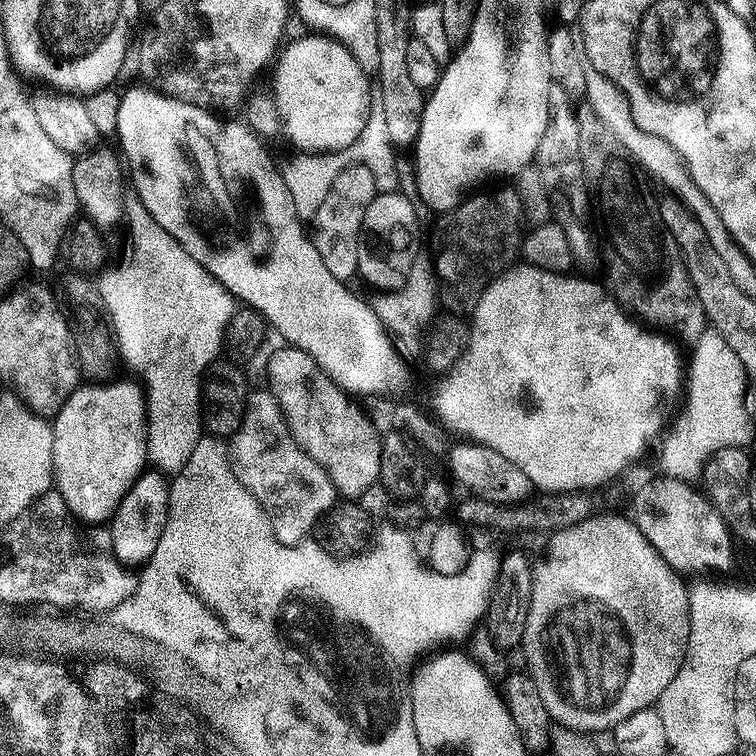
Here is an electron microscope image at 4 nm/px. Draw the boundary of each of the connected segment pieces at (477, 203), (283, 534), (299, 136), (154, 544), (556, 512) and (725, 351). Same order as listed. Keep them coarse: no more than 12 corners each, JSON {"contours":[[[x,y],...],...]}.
{"contours":[[[472,194],[447,213],[434,272],[460,296],[517,259],[522,201]],[[249,391],[234,478],[294,546],[337,504],[274,393]],[[328,36],[293,39],[270,85],[304,154],[344,152],[370,76]],[[145,470],[110,521],[112,552],[147,565],[168,521],[165,474]],[[587,492],[522,504],[467,498],[459,523],[555,534],[593,515]],[[715,330],[695,341],[680,424],[660,464],[701,479],[744,440],[738,354]]]}

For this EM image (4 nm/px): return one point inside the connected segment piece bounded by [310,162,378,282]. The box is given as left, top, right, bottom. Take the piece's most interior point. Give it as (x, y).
(336, 230)

